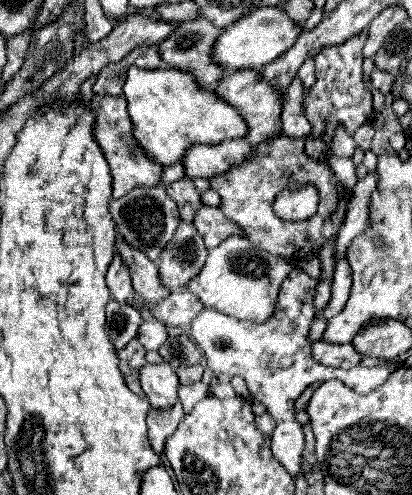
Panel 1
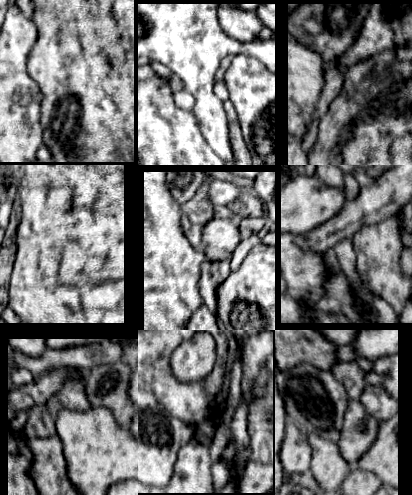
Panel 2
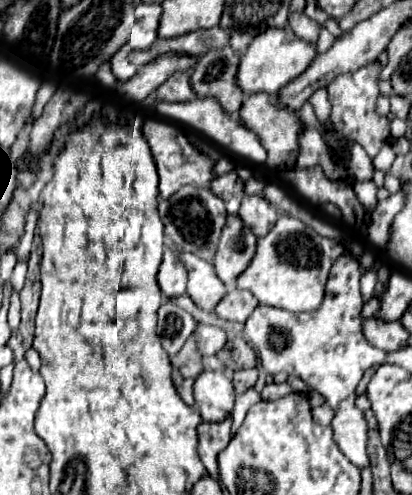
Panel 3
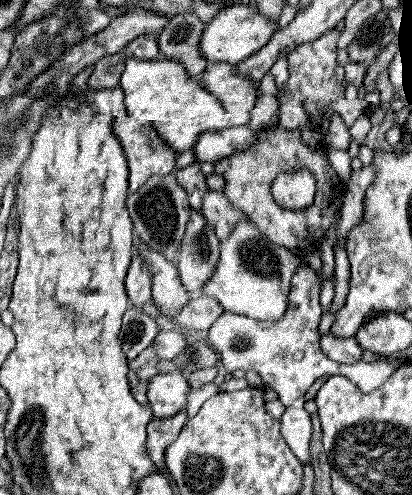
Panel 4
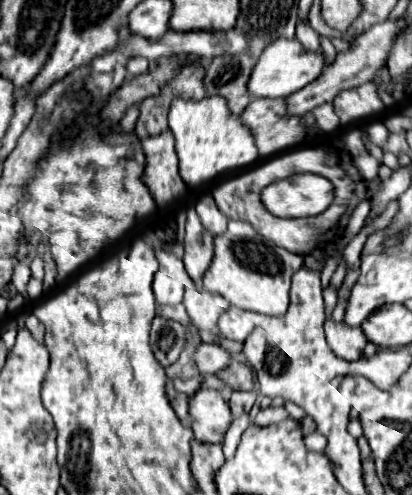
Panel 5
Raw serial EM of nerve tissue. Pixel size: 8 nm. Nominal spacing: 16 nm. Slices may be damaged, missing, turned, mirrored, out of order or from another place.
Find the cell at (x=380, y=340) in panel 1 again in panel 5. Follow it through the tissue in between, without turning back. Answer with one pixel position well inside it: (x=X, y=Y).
(x=393, y=325)

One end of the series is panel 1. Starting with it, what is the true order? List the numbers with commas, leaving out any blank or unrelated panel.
1, 4, 3, 2, 5

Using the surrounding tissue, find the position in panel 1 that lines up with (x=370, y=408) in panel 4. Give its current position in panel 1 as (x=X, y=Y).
(x=367, y=409)

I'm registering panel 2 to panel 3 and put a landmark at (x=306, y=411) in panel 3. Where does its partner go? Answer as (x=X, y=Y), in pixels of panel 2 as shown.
(x=168, y=94)

